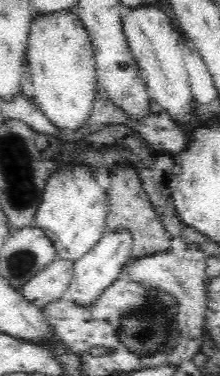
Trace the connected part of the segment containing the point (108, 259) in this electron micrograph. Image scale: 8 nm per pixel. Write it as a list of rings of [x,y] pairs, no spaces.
[[[105,231],[91,251],[74,261],[73,279],[64,297],[77,304],[90,304],[97,299],[106,287],[119,279],[125,265],[132,259],[132,245],[133,237],[129,231]]]

